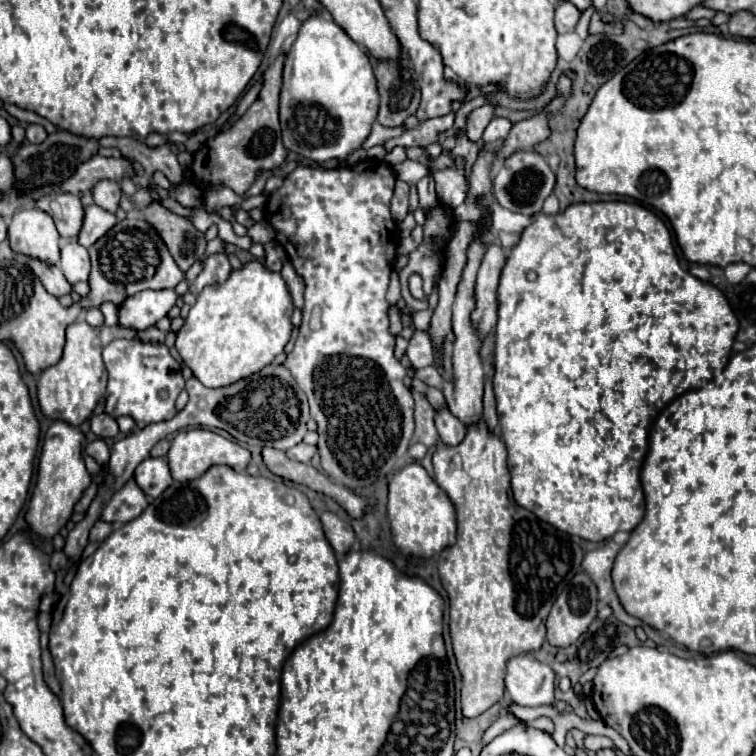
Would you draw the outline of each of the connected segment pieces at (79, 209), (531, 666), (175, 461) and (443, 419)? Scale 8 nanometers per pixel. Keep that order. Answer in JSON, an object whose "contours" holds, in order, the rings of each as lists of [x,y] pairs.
{"contours":[[[[66,192],[52,193],[39,198],[36,205],[52,216],[62,238],[76,240],[82,228],[80,216],[84,216],[84,206],[79,196]]],[[[530,654],[514,656],[506,668],[506,692],[514,704],[544,706],[554,702],[554,672]]],[[[202,428],[182,430],[172,440],[172,446],[170,446],[170,452],[168,452],[168,464],[170,464],[170,470],[172,470],[172,478],[176,482],[188,482],[188,480],[194,480],[194,478],[202,476],[210,466],[216,466],[216,464],[230,466],[236,472],[244,472],[246,466],[250,464],[250,452],[244,446],[222,438],[220,434],[202,430]]],[[[448,410],[436,414],[436,428],[446,446],[458,446],[466,436],[466,426]]]]}

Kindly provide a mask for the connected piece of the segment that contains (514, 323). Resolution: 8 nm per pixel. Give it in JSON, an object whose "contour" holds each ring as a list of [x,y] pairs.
{"contour":[[[632,202],[572,204],[558,216],[548,216],[542,212],[534,214],[530,226],[524,228],[520,242],[512,248],[506,260],[500,276],[498,296],[506,298],[498,302],[492,386],[498,408],[500,434],[508,450],[508,468],[512,476],[514,500],[522,508],[534,512],[540,520],[552,524],[554,528],[590,542],[602,542],[618,530],[634,530],[646,512],[644,492],[640,484],[640,468],[646,456],[648,434],[654,420],[670,400],[682,396],[690,388],[698,390],[714,376],[718,376],[718,372],[722,372],[732,356],[732,344],[738,332],[738,318],[734,316],[726,296],[710,282],[702,282],[683,269],[678,264],[676,252],[672,250],[672,238],[666,224],[654,212]]]}

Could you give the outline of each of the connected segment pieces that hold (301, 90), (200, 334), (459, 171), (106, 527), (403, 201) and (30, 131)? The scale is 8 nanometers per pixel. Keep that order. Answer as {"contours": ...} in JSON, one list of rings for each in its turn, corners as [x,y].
{"contours":[[[[324,16],[308,18],[300,26],[298,38],[294,40],[284,62],[284,84],[280,94],[280,124],[284,146],[304,158],[318,162],[346,158],[368,138],[372,122],[378,114],[378,100],[380,96],[366,52],[354,40],[350,40],[350,36],[336,22]]],[[[260,262],[244,264],[242,270],[232,270],[230,280],[220,286],[206,286],[196,304],[190,308],[190,314],[184,326],[176,334],[176,350],[182,362],[192,370],[194,378],[198,378],[206,388],[224,388],[242,378],[248,378],[260,372],[264,366],[272,364],[272,360],[282,354],[286,342],[292,334],[290,314],[294,310],[290,292],[280,274],[266,270]]],[[[454,158],[454,164],[446,170],[438,170],[434,172],[434,180],[436,180],[436,192],[438,198],[444,204],[450,204],[452,208],[460,206],[466,196],[468,196],[468,176],[466,176],[466,160],[464,158]]],[[[98,520],[90,530],[90,542],[102,542],[106,536],[110,536],[110,532],[112,532],[112,526],[104,520]]],[[[396,180],[390,212],[392,212],[396,222],[402,222],[406,218],[406,212],[408,212],[408,184],[402,182],[402,180]]],[[[30,124],[26,128],[26,138],[32,142],[32,144],[42,144],[42,140],[46,140],[46,132],[42,126],[38,124]]]]}

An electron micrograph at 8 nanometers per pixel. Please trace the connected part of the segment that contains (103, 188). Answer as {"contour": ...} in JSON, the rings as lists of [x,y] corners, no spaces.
{"contour":[[[102,180],[94,186],[94,202],[108,210],[108,212],[116,212],[120,208],[120,196],[122,196],[122,190],[120,190],[120,184],[118,182],[112,182],[112,180]]]}

